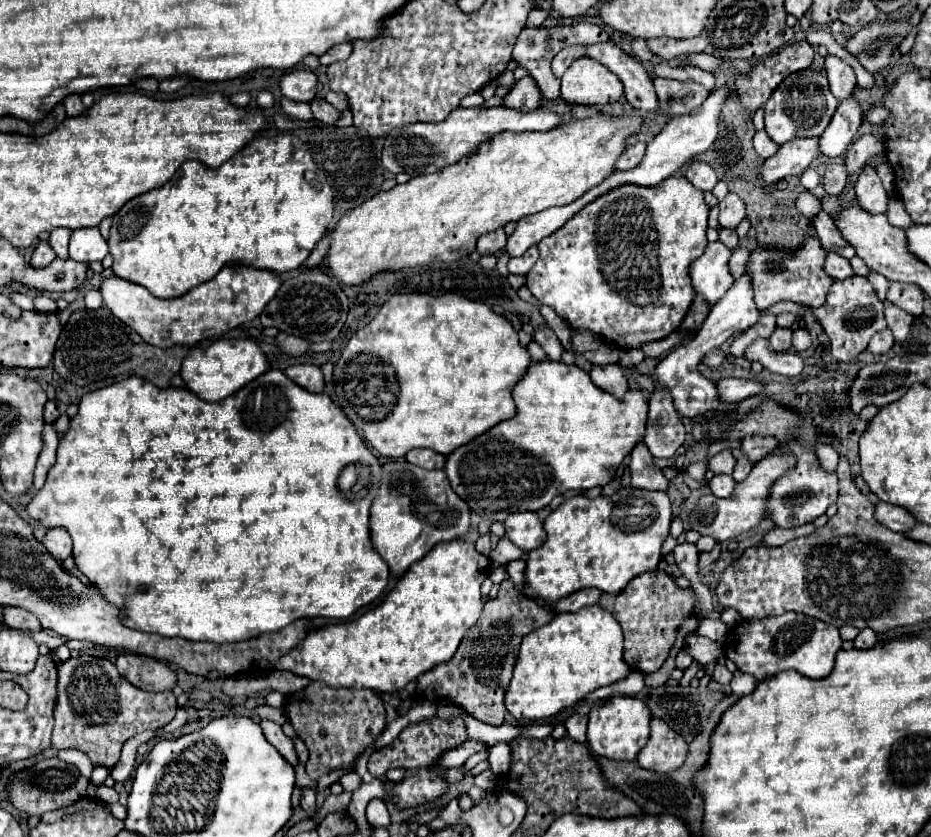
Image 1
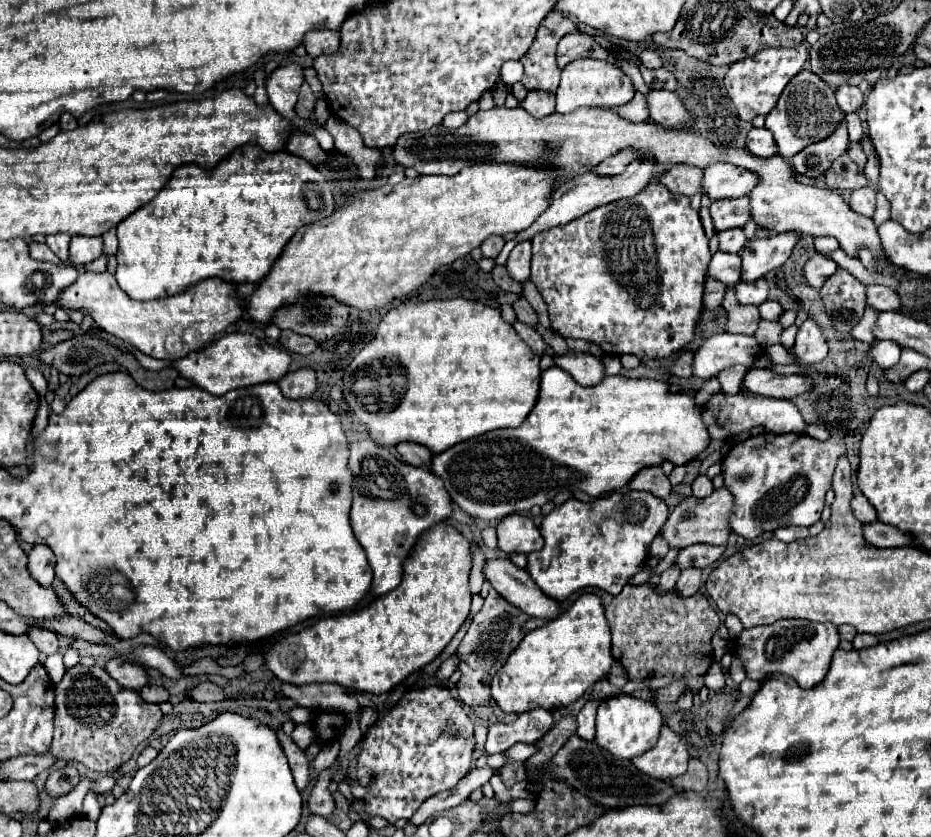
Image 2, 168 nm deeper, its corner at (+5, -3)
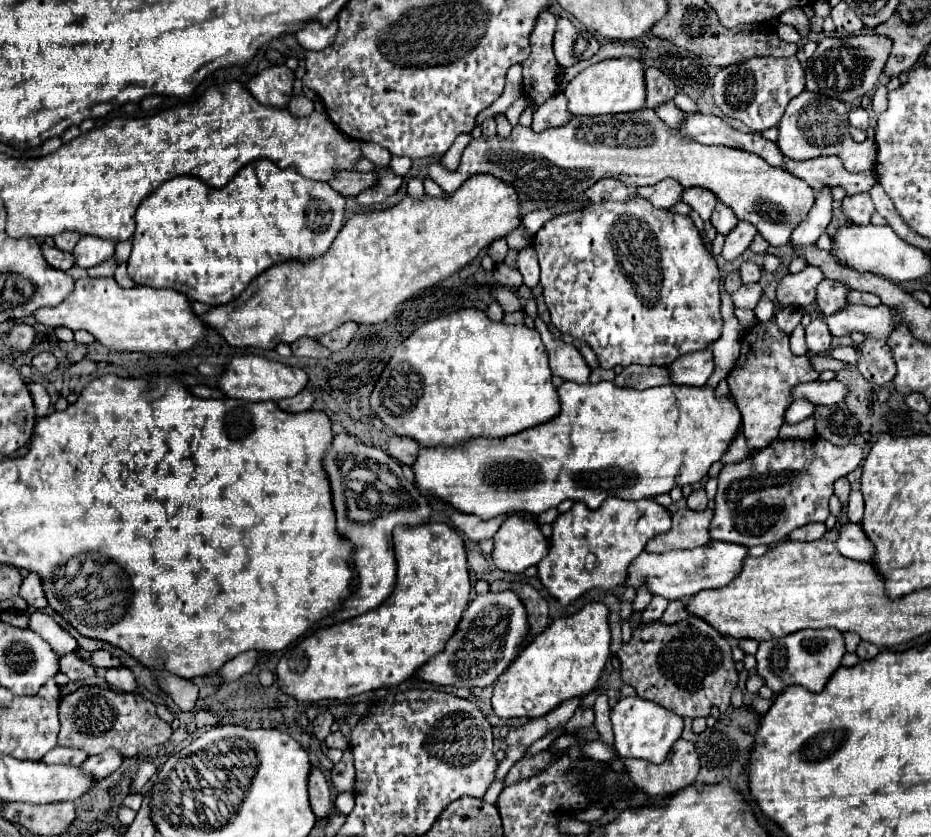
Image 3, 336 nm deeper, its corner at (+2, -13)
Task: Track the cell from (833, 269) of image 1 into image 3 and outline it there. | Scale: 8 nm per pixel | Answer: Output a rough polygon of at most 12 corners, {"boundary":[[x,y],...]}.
{"boundary":[[805,266],[777,284],[779,306],[815,304],[823,272]]}

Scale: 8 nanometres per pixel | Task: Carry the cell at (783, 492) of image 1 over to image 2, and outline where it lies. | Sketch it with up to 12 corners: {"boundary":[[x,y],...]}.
{"boundary":[[758,434],[724,456],[732,532],[820,520],[844,440]]}

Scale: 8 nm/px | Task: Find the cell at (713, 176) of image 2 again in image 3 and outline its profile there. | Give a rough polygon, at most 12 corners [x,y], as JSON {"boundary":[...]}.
{"boundary":[[685,188],[681,200],[703,220],[717,202],[703,188]]}

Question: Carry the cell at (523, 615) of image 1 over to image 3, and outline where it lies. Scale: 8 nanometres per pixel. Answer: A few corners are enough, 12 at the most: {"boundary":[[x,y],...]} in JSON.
{"boundary":[[493,580],[491,590],[521,596],[531,636],[549,626],[547,600],[525,580]]}

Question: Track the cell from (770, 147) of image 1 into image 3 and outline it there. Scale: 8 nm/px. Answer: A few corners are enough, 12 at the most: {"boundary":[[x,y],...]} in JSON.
{"boundary":[[687,114],[683,136],[699,144],[731,146],[783,166],[775,142],[739,132],[719,116]]}

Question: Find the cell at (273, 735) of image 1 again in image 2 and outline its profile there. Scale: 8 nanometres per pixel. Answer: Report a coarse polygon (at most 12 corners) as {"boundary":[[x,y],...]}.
{"boundary":[[276,730],[298,790],[310,782],[310,760],[290,736]]}

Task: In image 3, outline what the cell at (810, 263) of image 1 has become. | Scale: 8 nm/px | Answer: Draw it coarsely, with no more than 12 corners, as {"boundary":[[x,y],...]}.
{"boundary":[[741,284],[731,294],[735,308],[755,308],[763,290],[759,284]]}

